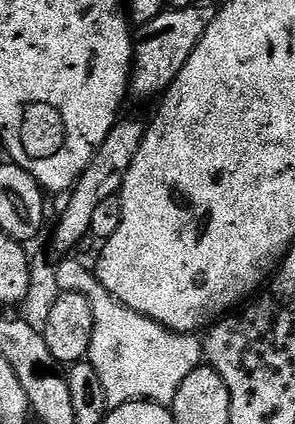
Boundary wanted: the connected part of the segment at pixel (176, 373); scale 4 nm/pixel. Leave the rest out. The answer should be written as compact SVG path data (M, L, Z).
M73 258L58 259L61 261L53 272L53 280L61 292L83 294L83 298L91 302L95 330L91 330L87 360L95 366L99 382L103 382L103 394L107 394L109 408L118 408L130 400L172 405L175 394L179 394L179 386L183 386L183 378L187 378L191 370L202 367L202 341L188 332L172 332L159 322L131 310L100 284L96 271L89 269L88 272L79 261L69 259Z

